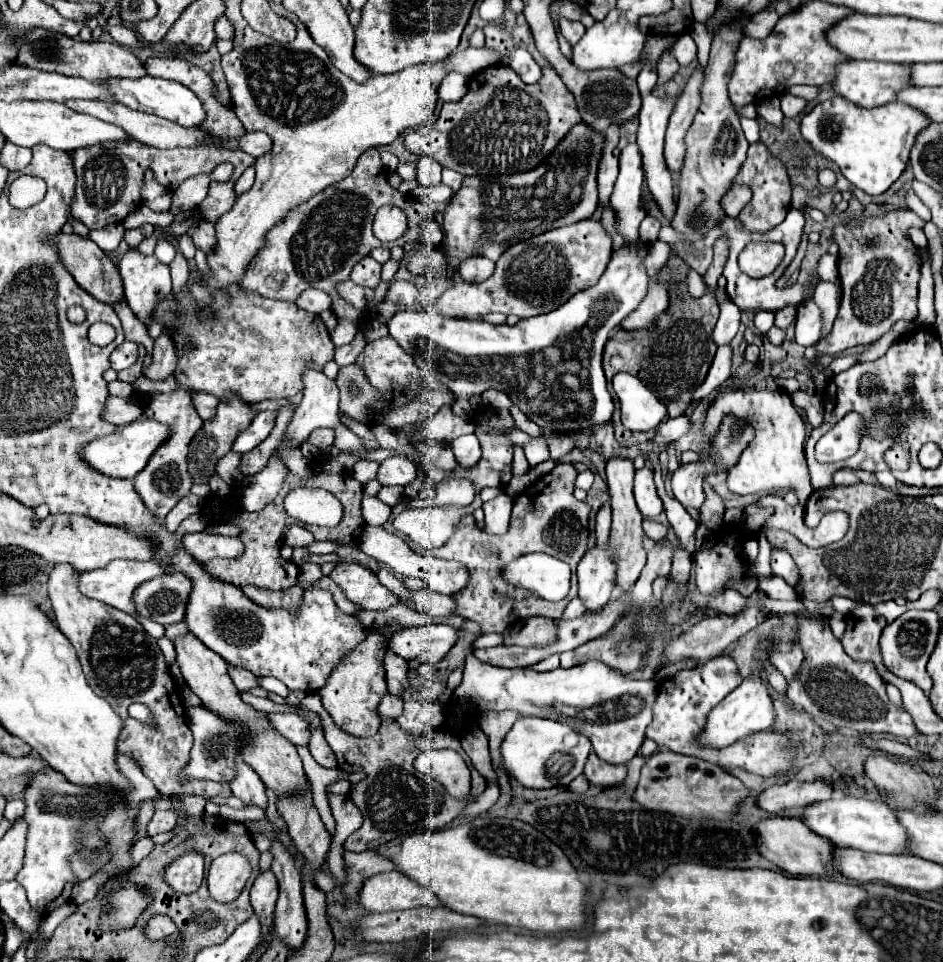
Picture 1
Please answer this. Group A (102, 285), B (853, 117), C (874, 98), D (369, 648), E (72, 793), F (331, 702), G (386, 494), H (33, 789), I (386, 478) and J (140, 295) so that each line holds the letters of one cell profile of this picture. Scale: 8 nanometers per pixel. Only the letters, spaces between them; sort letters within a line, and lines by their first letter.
A
B
C
D F
E H
G
I
J

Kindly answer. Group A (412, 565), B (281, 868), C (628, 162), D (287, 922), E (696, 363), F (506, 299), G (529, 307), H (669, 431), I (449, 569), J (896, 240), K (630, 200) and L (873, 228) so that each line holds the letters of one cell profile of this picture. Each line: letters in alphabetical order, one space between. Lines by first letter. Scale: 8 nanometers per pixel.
A I
B D
C K
E
F G
H
J L

